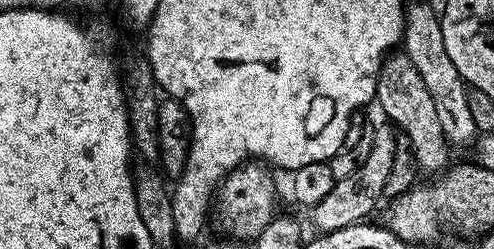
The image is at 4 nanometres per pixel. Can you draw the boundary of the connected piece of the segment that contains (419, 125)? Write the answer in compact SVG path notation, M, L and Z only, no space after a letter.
M396 52L392 58L382 59L379 79L375 85L374 101L379 102L384 116L388 118L384 119L409 140L415 163L419 165L420 171L436 170L439 172L448 165L449 143L441 128L441 120L437 120L437 108L433 104L433 96L429 96L429 88L425 88L416 65L407 54Z

